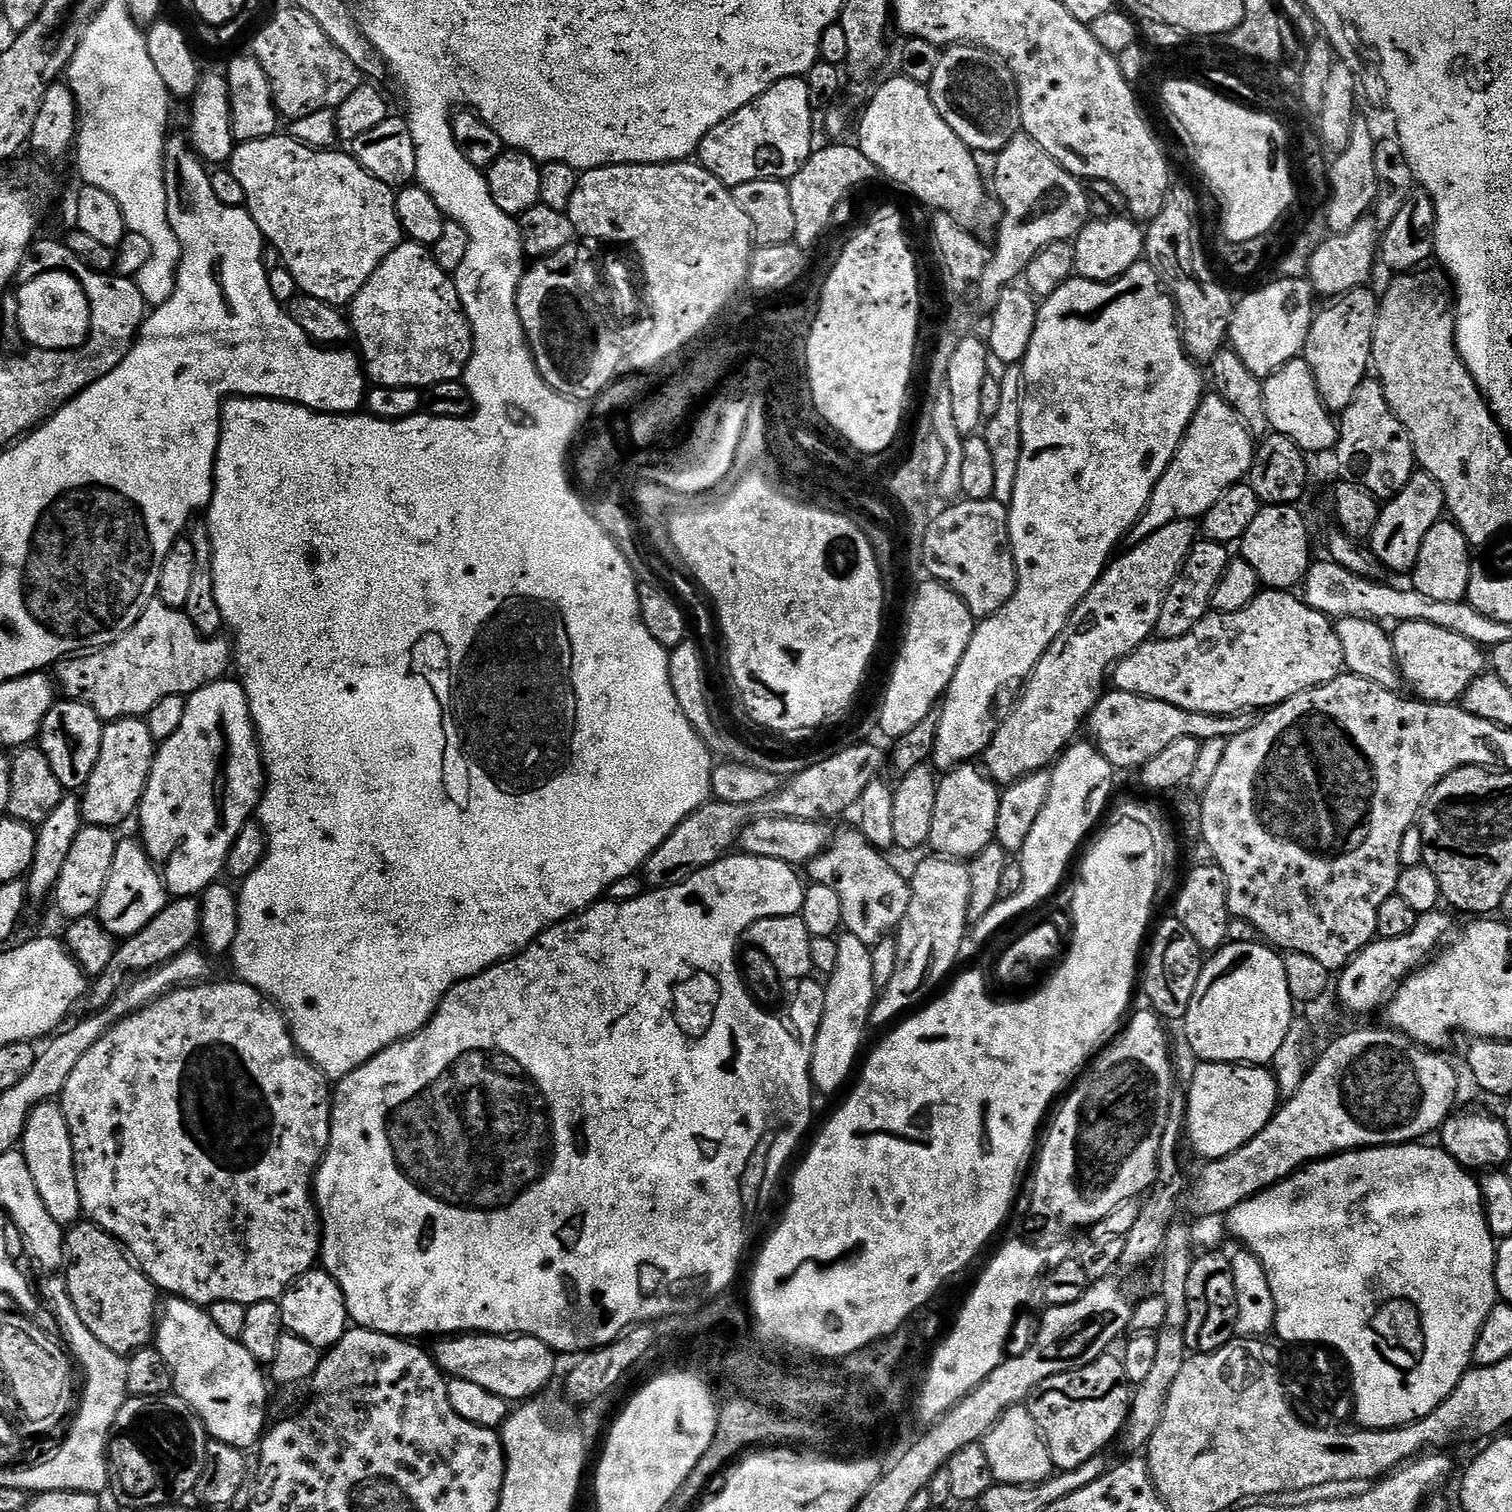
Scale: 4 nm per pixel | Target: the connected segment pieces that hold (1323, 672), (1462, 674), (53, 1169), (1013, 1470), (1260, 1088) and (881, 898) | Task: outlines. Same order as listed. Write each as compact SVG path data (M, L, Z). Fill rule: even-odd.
M1262 590L1240 612L1221 612L1219 614L1209 614L1203 620L1190 629L1187 634L1177 640L1162 640L1159 638L1149 638L1144 644L1140 644L1127 656L1125 660L1119 661L1110 673L1110 680L1117 692L1129 692L1138 694L1142 698L1154 698L1158 702L1170 702L1170 706L1178 706L1187 712L1197 712L1198 714L1214 714L1215 716L1234 716L1247 713L1248 708L1260 708L1267 710L1275 708L1276 705L1294 698L1311 688L1323 688L1325 684L1334 682L1345 671L1344 655L1342 654L1342 642L1338 642L1336 625L1329 617L1323 616L1321 612L1314 610L1305 604L1299 595L1288 590Z
M1405 620L1395 625L1396 632L1391 633L1392 645L1400 674L1405 685L1413 688L1415 695L1430 704L1456 704L1464 695L1464 691L1479 676L1486 672L1486 652L1481 645L1470 642L1470 638L1462 638L1462 634L1454 634L1454 630L1442 630L1430 622L1410 622Z
M45 1102L29 1114L24 1127L22 1137L22 1151L26 1158L26 1166L30 1169L30 1178L34 1178L34 1186L38 1186L38 1194L46 1205L46 1211L54 1222L61 1226L71 1226L81 1223L84 1207L82 1206L82 1194L78 1194L78 1178L74 1166L74 1146L70 1138L70 1126L66 1126L64 1112L56 1102Z
M1024 1404L1007 1408L999 1422L986 1433L982 1443L986 1459L990 1462L993 1481L1002 1484L1040 1484L1053 1475L1050 1450L1040 1435L1040 1428L1034 1422L1030 1410Z
M1203 1062L1195 1066L1188 1084L1188 1140L1205 1161L1217 1160L1250 1142L1272 1121L1280 1092L1264 1066Z
M858 830L840 832L831 837L830 843L823 852L819 852L813 860L808 861L806 871L807 879L813 884L830 886L830 890L838 893L842 898L842 918L847 935L862 938L869 946L876 944L883 936L891 936L899 929L902 918L906 918L906 910L910 910L910 894L912 885L896 868L888 865L888 860L879 848L871 848L866 838Z

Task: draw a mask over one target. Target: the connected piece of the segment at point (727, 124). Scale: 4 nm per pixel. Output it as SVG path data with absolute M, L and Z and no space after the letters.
M791 76L780 80L754 102L726 118L702 138L698 162L729 189L755 180L791 180L812 156L812 116L807 79Z

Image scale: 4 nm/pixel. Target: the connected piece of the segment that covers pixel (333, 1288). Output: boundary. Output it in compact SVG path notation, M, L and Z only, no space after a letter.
M313 1266L306 1274L299 1276L285 1290L278 1303L282 1310L284 1331L298 1334L298 1338L303 1338L305 1342L310 1342L310 1346L321 1350L335 1346L350 1327L346 1298L338 1282L334 1282L332 1275L324 1271L323 1267Z

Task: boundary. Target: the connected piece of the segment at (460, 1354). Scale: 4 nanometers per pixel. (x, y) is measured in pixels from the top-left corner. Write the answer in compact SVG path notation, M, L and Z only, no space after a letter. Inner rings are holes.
M457 1334L437 1339L435 1344L434 1359L445 1377L474 1382L509 1402L524 1402L540 1394L556 1372L557 1353L533 1336Z

